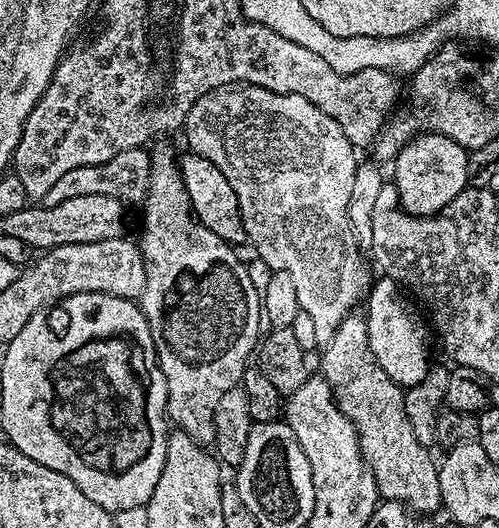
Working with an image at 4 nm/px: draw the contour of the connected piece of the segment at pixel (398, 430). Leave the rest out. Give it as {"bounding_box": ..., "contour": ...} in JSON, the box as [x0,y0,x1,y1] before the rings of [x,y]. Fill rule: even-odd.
{"bounding_box":[320,313,442,512],"contour":[[[360,313],[343,319],[324,343],[320,373],[333,389],[337,406],[351,420],[361,445],[365,465],[373,474],[378,495],[391,502],[402,502],[414,512],[442,509],[438,463],[433,462],[430,447],[415,440],[411,420],[405,411],[405,390],[398,386],[375,360],[367,336],[367,324]]]}

